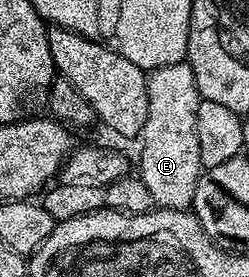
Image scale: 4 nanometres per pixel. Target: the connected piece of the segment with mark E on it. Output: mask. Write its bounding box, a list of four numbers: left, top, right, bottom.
[138,60,202,210]

